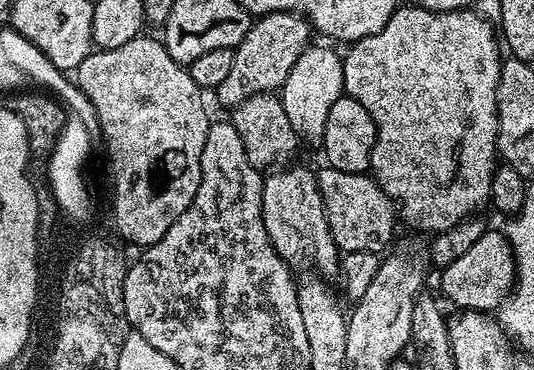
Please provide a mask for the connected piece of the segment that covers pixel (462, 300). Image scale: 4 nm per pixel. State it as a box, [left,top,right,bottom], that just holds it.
[438,229,515,311]

